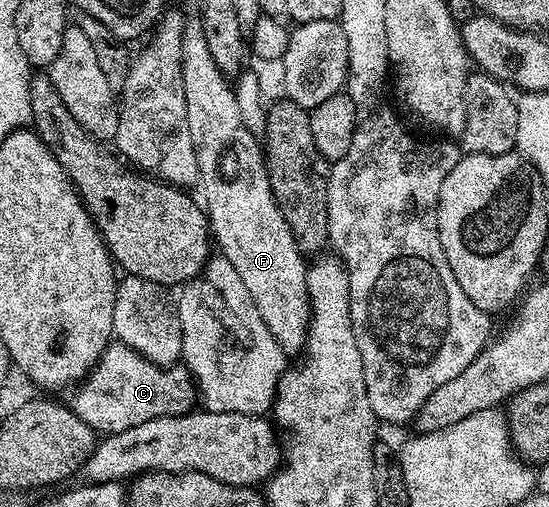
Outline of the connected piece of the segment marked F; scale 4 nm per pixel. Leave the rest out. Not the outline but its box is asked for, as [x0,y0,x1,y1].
[182,16,310,356]

